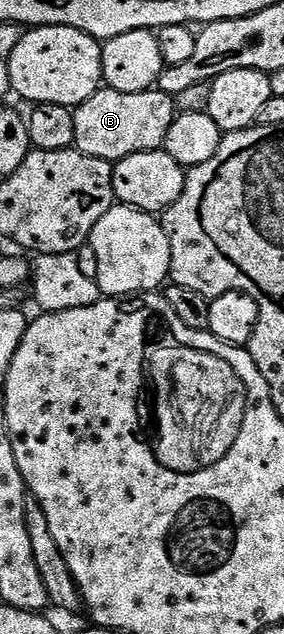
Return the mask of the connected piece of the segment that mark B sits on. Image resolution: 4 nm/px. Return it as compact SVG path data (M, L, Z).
M150 89L139 93L96 91L73 111L75 117L75 147L91 157L116 161L135 153L159 151L165 146L167 129L175 118L174 96Z

